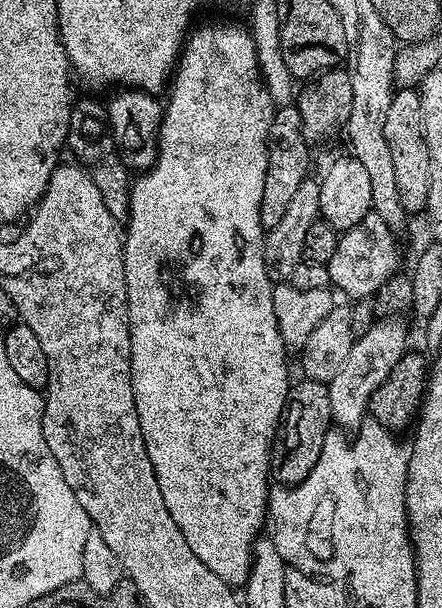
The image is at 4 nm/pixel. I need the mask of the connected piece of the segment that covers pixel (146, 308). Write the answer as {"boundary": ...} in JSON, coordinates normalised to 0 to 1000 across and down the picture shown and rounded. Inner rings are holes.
{"boundary":[[[484,35],[477,41],[457,41],[437,49],[421,63],[421,72],[412,82],[412,92],[403,97],[403,112],[382,141],[385,168],[378,164],[371,173],[367,189],[367,215],[357,229],[357,262],[342,278],[328,280],[321,291],[301,299],[294,313],[294,354],[290,368],[281,377],[281,401],[276,418],[281,419],[281,459],[285,461],[285,510],[294,520],[294,615],[299,617],[299,643],[308,656],[308,683],[317,689],[317,709],[326,715],[326,735],[335,755],[344,755],[344,775],[353,775],[353,794],[362,794],[362,814],[371,814],[371,834],[380,834],[380,847],[407,867],[425,900],[434,900],[434,913],[471,933],[471,939],[489,939],[507,959],[523,965],[554,964],[566,929],[575,924],[575,893],[595,875],[593,862],[600,865],[606,857],[606,826],[611,806],[615,803],[615,786],[611,781],[611,730],[620,727],[620,714],[629,711],[629,696],[638,691],[638,678],[647,674],[647,653],[656,646],[661,618],[656,620],[656,600],[647,595],[652,576],[643,558],[633,551],[633,538],[624,531],[624,505],[620,503],[620,469],[611,447],[602,444],[602,428],[597,426],[597,400],[602,387],[588,367],[588,327],[597,321],[597,288],[606,281],[606,255],[602,253],[602,230],[611,206],[620,201],[620,181],[624,178],[620,164],[606,156],[606,150],[593,135],[593,118],[584,113],[584,90],[579,87],[579,71],[575,58],[554,39],[536,41],[529,35]]]}

